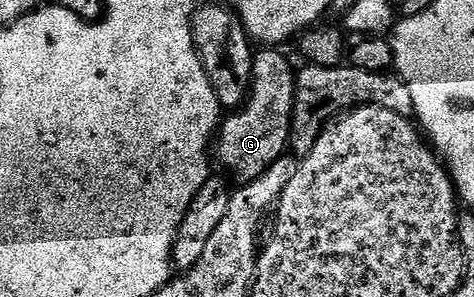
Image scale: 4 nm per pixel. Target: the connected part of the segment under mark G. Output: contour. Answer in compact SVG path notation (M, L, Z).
M260 50L252 58L252 78L246 103L239 110L223 117L222 123L214 137L214 160L225 168L225 173L233 172L246 185L254 178L266 174L278 158L289 151L292 139L292 111L296 101L296 72L292 64L280 53L280 50Z

